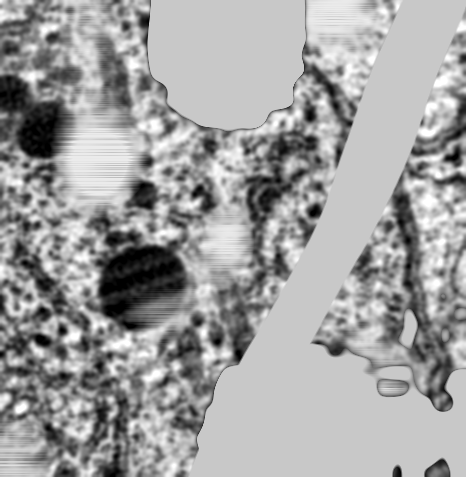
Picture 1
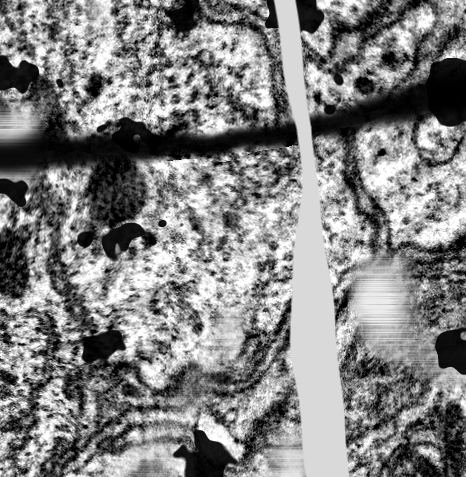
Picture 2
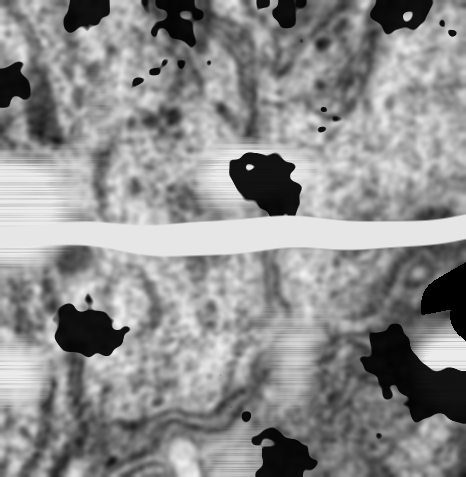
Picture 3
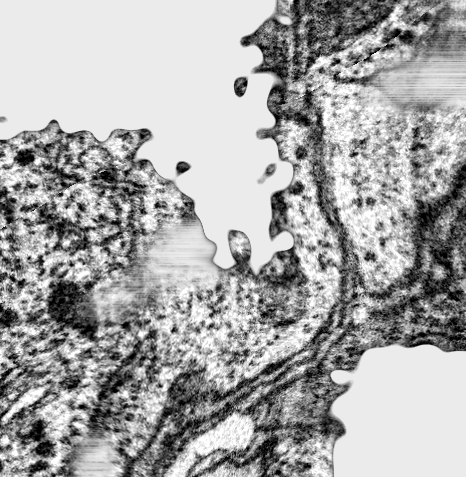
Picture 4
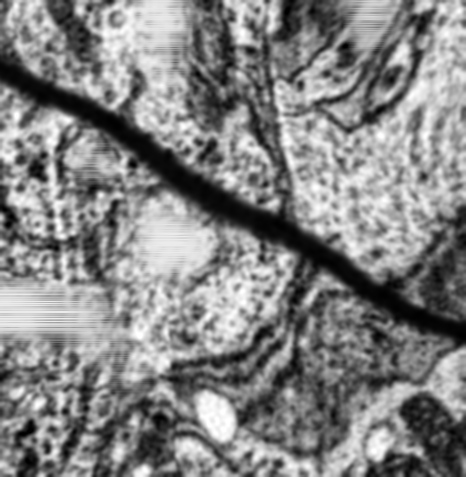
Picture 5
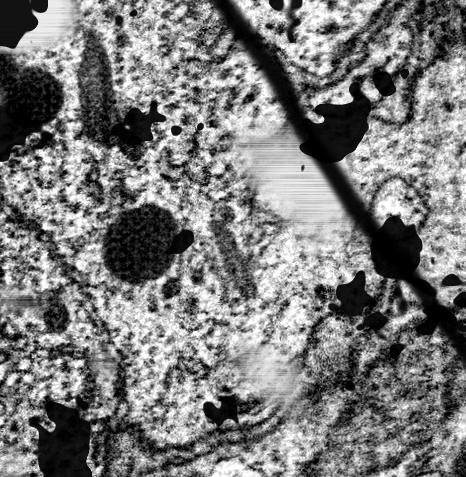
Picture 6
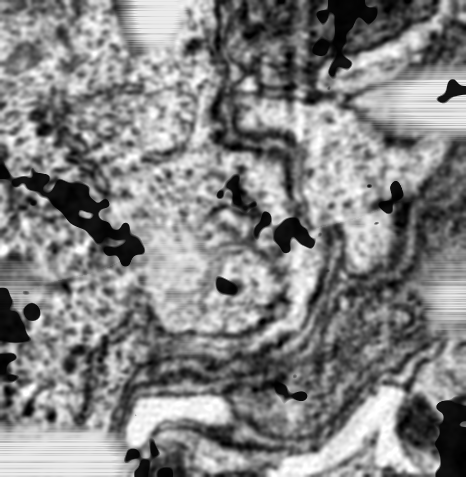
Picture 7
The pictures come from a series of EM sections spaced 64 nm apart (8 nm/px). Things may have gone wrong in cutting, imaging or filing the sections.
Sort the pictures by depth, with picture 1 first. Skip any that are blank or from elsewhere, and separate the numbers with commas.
1, 6, 2, 3, 5, 4, 7

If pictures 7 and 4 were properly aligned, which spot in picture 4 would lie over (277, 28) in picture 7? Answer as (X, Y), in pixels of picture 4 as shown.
(269, 27)

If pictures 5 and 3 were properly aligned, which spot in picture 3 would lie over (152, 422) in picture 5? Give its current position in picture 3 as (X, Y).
(108, 432)

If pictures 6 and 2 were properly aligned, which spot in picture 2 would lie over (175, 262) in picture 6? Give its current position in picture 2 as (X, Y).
(150, 214)

